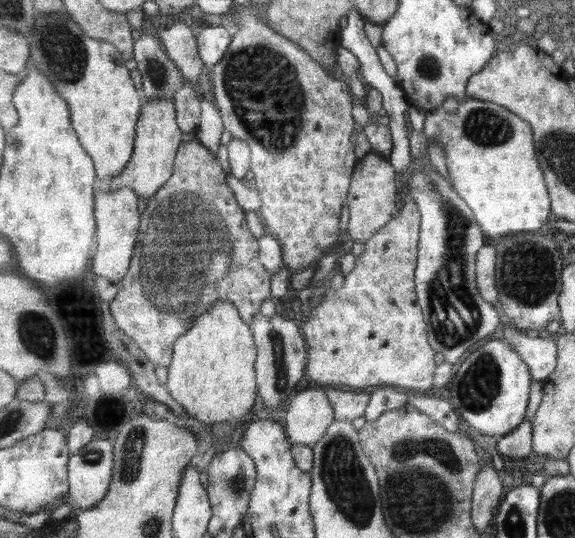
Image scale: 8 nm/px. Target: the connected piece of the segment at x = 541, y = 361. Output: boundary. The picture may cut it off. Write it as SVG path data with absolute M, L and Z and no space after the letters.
M513 326L512 329L506 329L501 338L520 355L534 381L548 379L556 368L558 349L555 338L530 337L526 333L518 333Z

